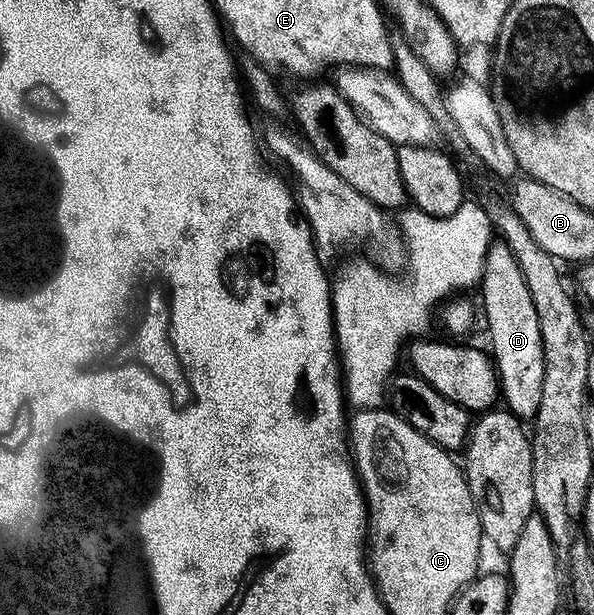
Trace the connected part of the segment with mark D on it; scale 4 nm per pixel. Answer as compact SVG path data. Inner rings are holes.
M504 242L492 243L487 250L482 288L481 316L487 319L487 332L491 335L489 352L499 374L502 403L515 416L534 418L541 406L541 382L545 378L541 326L537 326L537 309L533 307L529 286L525 286L525 274L521 274L517 258L513 258Z

